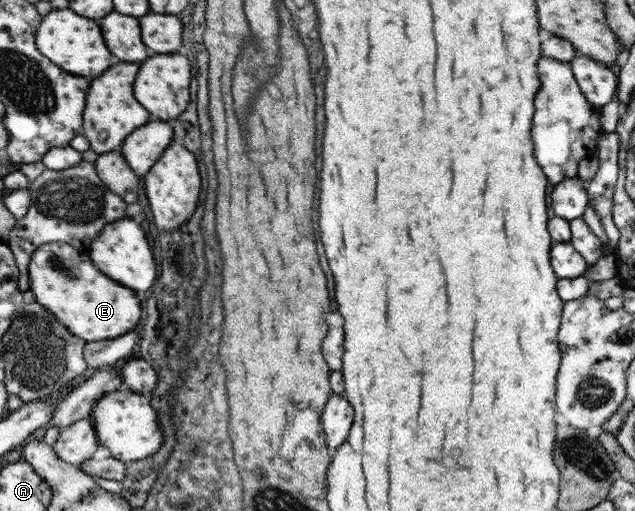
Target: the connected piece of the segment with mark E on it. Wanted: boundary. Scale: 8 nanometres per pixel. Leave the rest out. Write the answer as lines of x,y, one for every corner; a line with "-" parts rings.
45,243
33,253
29,263
30,290
36,294
37,301
48,309
58,321
70,325
70,333
82,338
84,342
94,342
120,338
138,326
144,317
144,309
140,305
138,293
126,289
124,285
114,281
101,270
98,270
89,257
88,251
78,249
68,243

